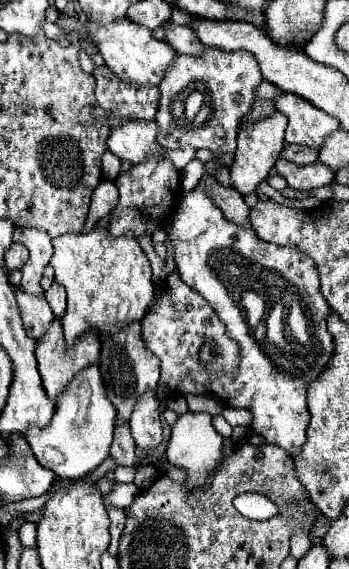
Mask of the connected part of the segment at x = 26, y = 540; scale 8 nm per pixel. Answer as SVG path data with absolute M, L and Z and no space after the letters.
M23 522L17 532L19 532L19 540L23 546L35 548L35 524L33 522Z

